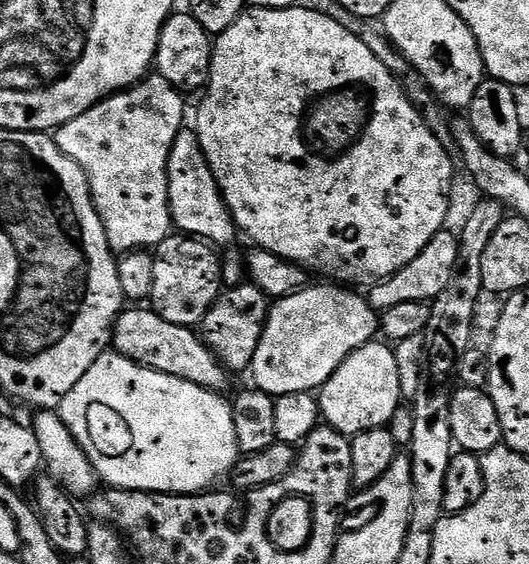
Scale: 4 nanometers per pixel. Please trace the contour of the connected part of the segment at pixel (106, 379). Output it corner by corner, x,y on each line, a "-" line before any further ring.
108,352
97,359
93,368
89,368
89,372
85,372
85,376
81,376
81,380
77,380
73,392
69,392
69,396
65,396
57,413
69,428
69,432
73,432
77,444
81,444
85,456
89,456
96,474
108,487
117,490
144,490
150,494
201,494
210,491
214,487
211,485
218,478
223,478
226,474
228,477
234,471
241,457
237,444
237,428
233,428
231,402
223,397
222,393
206,390
197,384
189,384
189,380
181,380
177,376
169,376
165,372
145,368
141,364
129,360
123,354

